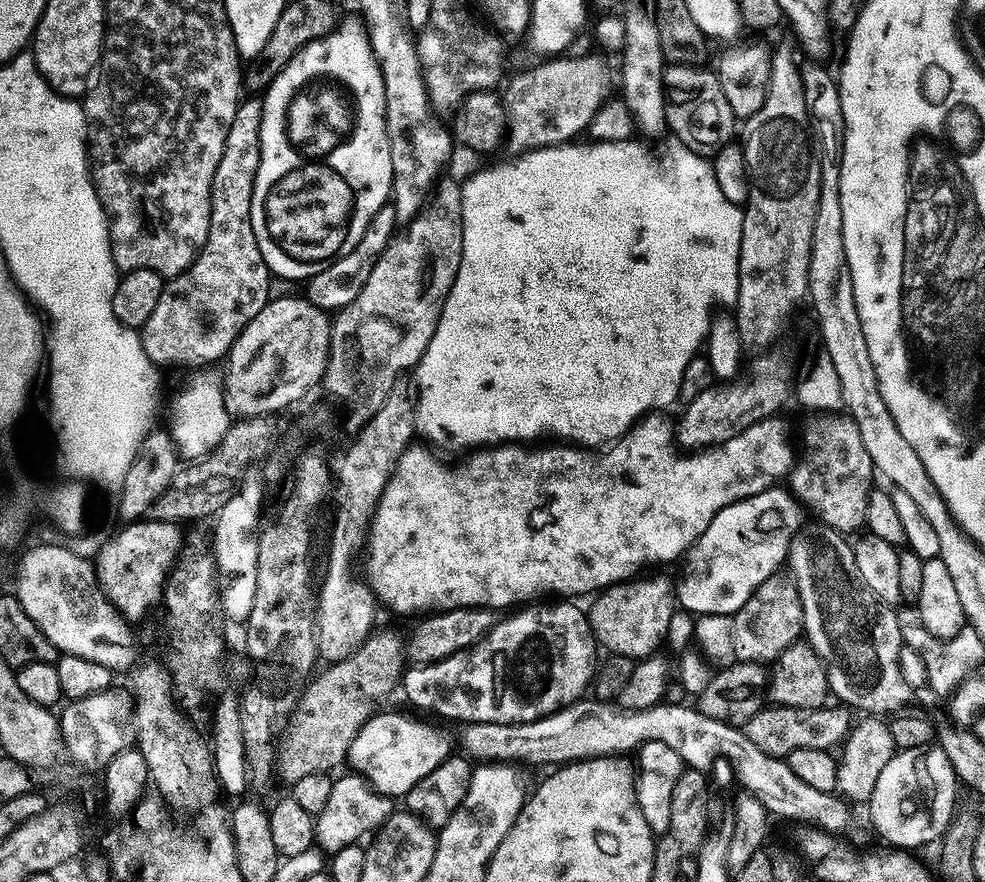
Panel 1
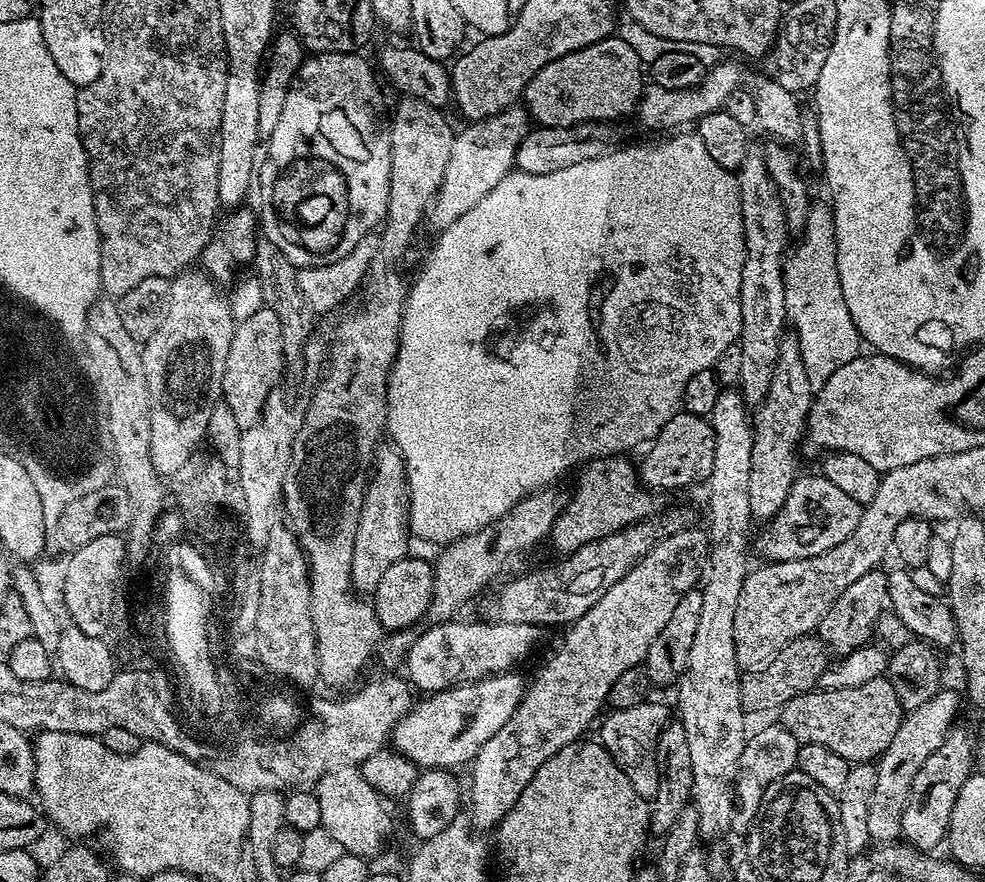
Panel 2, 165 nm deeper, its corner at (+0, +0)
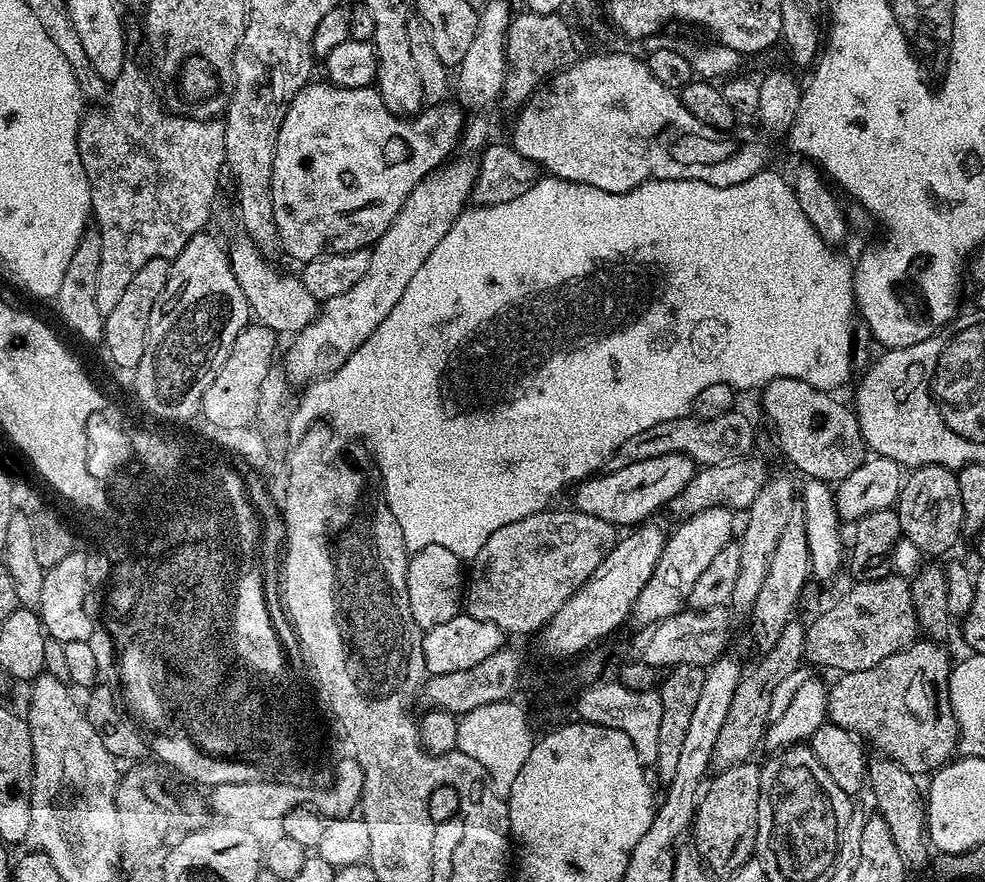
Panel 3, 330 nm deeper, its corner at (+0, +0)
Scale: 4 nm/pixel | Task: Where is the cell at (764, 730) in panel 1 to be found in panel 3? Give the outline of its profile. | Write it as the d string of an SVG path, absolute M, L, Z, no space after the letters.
M920 638L911 646L882 658L878 666L870 670L858 670L837 675L836 685L828 689L827 719L842 726L861 741L873 744L876 752L889 760L896 761L906 771L913 774L931 773L953 759L958 748L960 731L948 701L948 675L952 672L953 661L948 660L945 645L927 638Z

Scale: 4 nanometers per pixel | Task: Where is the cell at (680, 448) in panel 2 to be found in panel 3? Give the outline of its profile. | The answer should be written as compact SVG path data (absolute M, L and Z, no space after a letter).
M664 454L662 458L650 458L646 462L634 462L634 466L622 466L622 470L613 472L605 471L595 478L579 481L575 485L576 504L575 511L585 512L591 516L596 516L599 520L605 520L617 526L639 526L652 516L660 507L671 505L672 499L683 490L690 482L690 478L698 471L698 465L682 454Z

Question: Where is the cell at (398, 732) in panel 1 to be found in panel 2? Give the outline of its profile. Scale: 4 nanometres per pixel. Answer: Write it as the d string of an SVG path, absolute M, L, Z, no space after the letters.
M509 670L507 672L497 672L495 676L487 676L481 680L474 680L471 684L457 684L450 688L445 688L442 692L433 692L423 697L424 701L413 703L412 709L396 724L396 729L392 731L390 744L395 751L400 752L406 758L410 758L421 769L446 768L449 770L459 769L459 764L467 765L475 760L478 750L510 722L514 710L524 697L526 680L519 676L519 671Z

